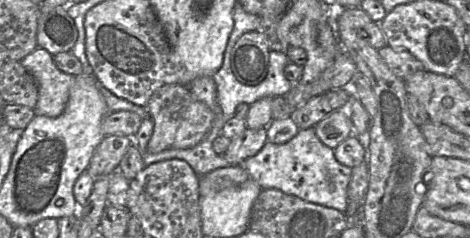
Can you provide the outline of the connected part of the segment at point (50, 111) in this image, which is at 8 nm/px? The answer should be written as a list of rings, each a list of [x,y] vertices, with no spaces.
[[[39,47],[25,56],[20,63],[38,85],[35,115],[51,118],[61,115],[68,102],[75,76],[60,71],[54,64],[53,56]]]

